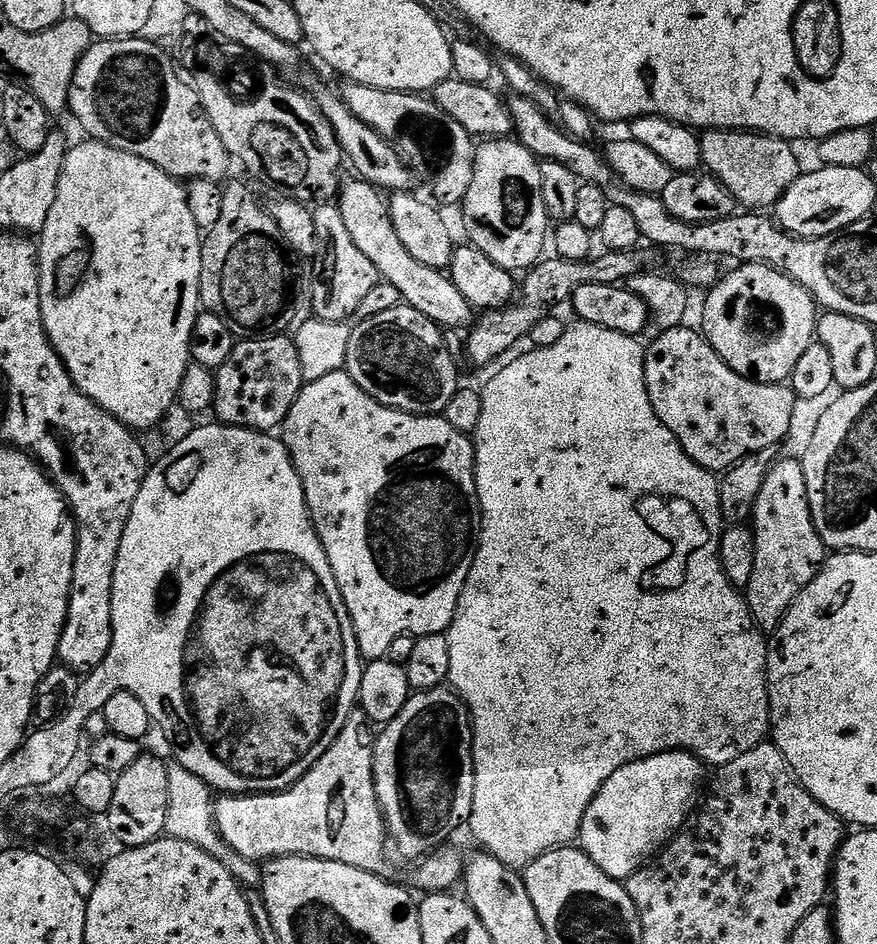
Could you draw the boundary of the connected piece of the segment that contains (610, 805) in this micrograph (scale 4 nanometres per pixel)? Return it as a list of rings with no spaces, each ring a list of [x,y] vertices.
[[[663,752],[645,760],[630,762],[622,766],[622,770],[614,770],[614,774],[606,778],[602,790],[598,790],[594,802],[586,806],[578,837],[580,851],[585,852],[590,862],[594,862],[594,866],[598,866],[598,870],[602,870],[610,878],[627,881],[628,877],[649,863],[684,827],[701,799],[702,789],[706,784],[704,771],[706,768],[702,761],[689,752]]]

